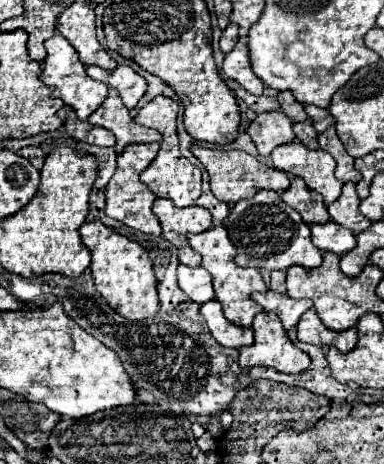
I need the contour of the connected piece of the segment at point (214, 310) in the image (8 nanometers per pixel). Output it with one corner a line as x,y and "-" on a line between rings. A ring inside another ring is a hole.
211,300
211,302
203,304
201,314
205,316
205,322
207,322
207,328
209,328
211,336
221,346
243,348
243,346
253,344
253,328
239,328
239,326
231,324
229,320
225,320
225,316
221,312
221,304
217,300

